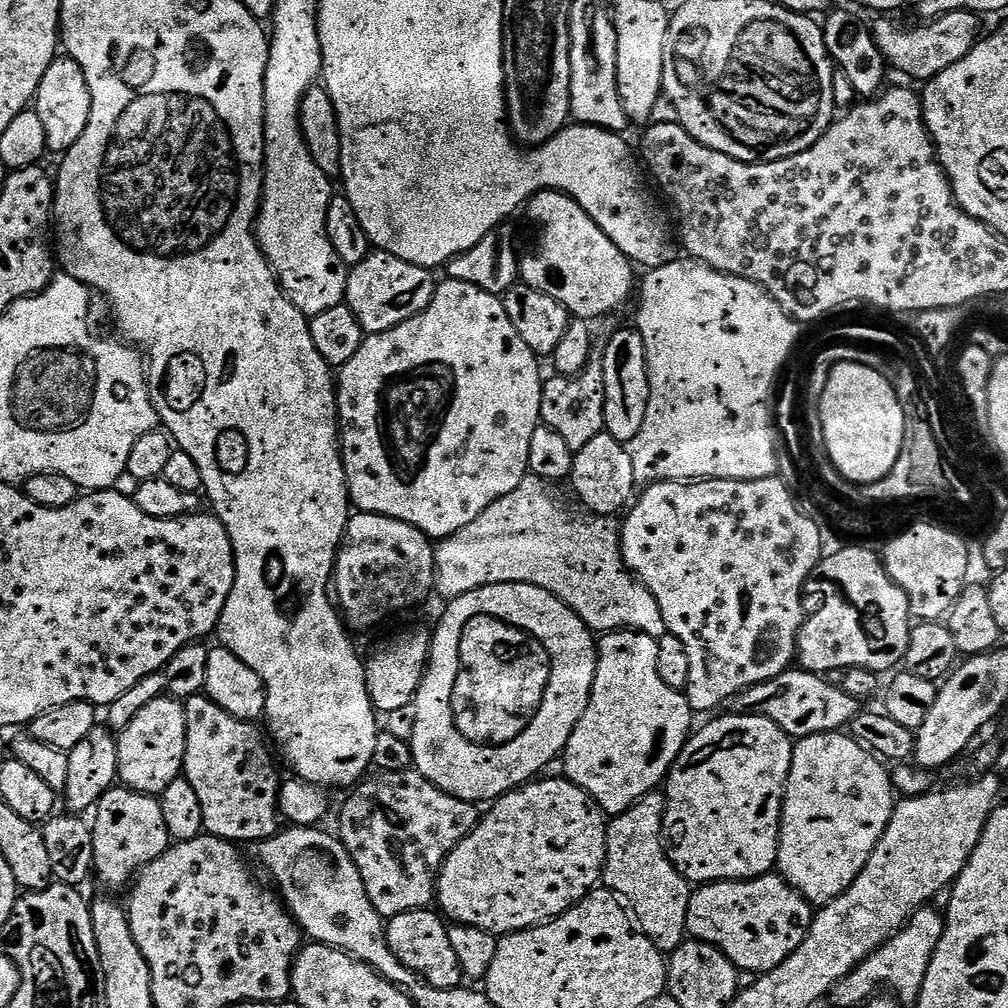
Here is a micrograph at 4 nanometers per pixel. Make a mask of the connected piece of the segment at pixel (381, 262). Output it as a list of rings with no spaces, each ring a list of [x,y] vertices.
[[[372,250],[362,262],[349,267],[344,303],[354,310],[354,318],[358,318],[367,335],[382,334],[394,330],[394,326],[402,326],[402,322],[422,314],[430,306],[438,283],[436,275],[431,268],[402,262],[402,258],[394,258],[389,252]]]

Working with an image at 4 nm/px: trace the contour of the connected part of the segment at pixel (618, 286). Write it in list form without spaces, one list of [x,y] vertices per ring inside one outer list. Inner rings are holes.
[[[546,191],[539,192],[532,197],[526,205],[526,213],[534,223],[540,227],[540,237],[536,240],[536,249],[533,252],[523,253],[520,256],[520,280],[526,286],[534,286],[534,290],[542,290],[542,294],[550,294],[550,298],[555,298],[557,302],[562,302],[566,310],[573,317],[589,322],[596,322],[599,316],[604,316],[607,312],[612,312],[615,308],[620,308],[628,300],[628,295],[633,295],[634,289],[638,284],[638,276],[635,276],[634,265],[628,257],[606,238],[606,234],[564,192]]]

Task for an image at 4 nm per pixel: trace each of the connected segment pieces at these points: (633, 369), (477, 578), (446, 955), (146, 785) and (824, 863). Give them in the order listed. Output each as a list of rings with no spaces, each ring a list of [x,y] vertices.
[[[635,327],[624,328],[602,353],[604,362],[604,431],[621,442],[634,438],[642,430],[642,422],[646,422],[646,406],[650,402],[650,382],[648,381],[648,359],[644,357],[642,334]]]
[[[534,475],[524,477],[518,487],[510,490],[498,502],[486,506],[470,526],[448,536],[435,545],[436,586],[435,595],[444,596],[445,601],[470,590],[478,590],[487,584],[533,584],[550,594],[554,594],[570,610],[582,618],[587,628],[593,633],[641,632],[650,638],[659,640],[668,631],[666,622],[662,622],[662,610],[654,602],[654,594],[629,572],[620,550],[621,521],[616,516],[598,516],[585,514],[583,511],[572,513],[552,492],[547,480],[540,480]]]
[[[435,911],[433,912],[403,912],[391,917],[386,924],[388,945],[390,950],[394,950],[398,962],[405,964],[425,984],[432,988],[459,988],[462,984],[462,973],[458,954],[454,954],[454,946],[450,946],[449,925]]]
[[[167,694],[154,698],[136,715],[134,722],[119,733],[118,750],[119,783],[147,796],[159,797],[170,782],[181,779],[186,754],[186,710],[183,703]]]
[[[843,731],[801,736],[792,745],[792,769],[784,787],[776,868],[792,890],[813,906],[834,902],[856,881],[892,817],[894,789],[889,769]]]

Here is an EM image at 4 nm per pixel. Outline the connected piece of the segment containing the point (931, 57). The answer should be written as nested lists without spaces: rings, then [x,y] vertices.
[[[971,10],[958,12],[945,12],[943,16],[937,16],[924,22],[921,28],[895,28],[891,19],[880,18],[874,24],[874,35],[880,52],[885,61],[892,64],[904,76],[912,80],[927,82],[942,74],[946,66],[954,66],[954,62],[962,62],[966,54],[972,52],[977,40],[981,39],[981,17]]]

